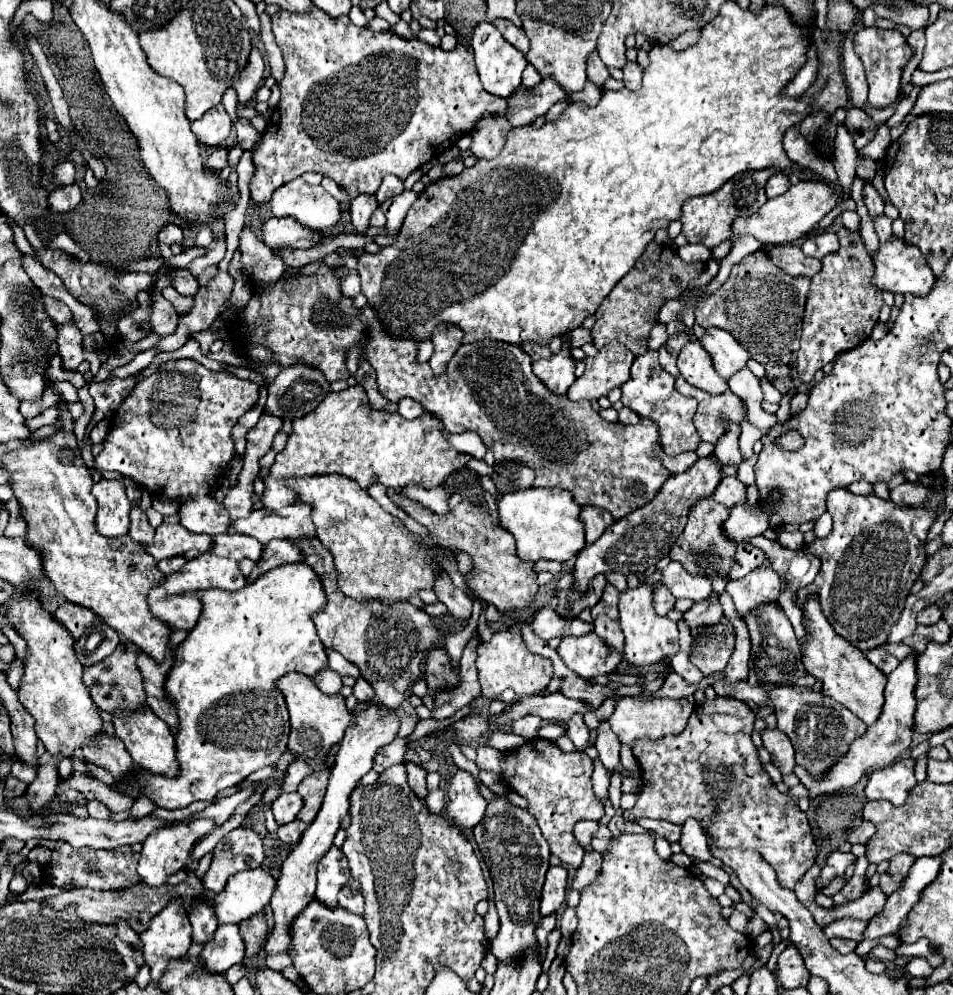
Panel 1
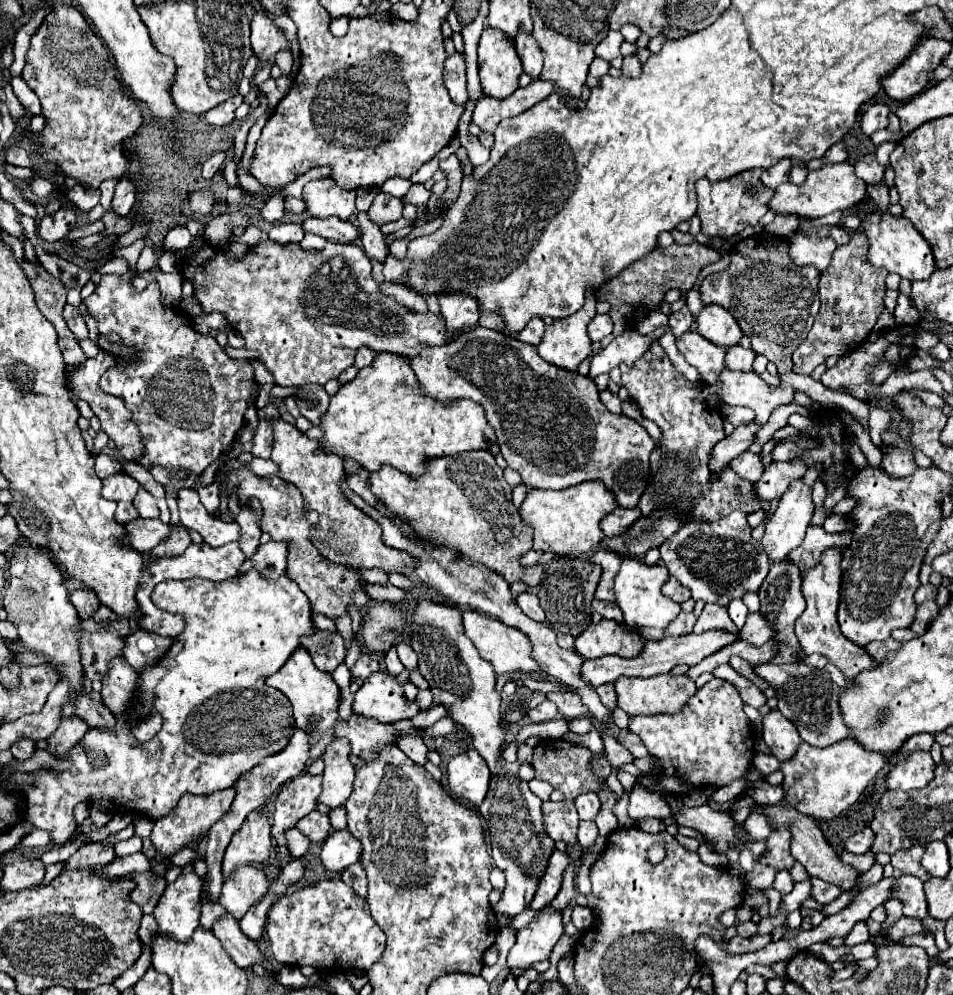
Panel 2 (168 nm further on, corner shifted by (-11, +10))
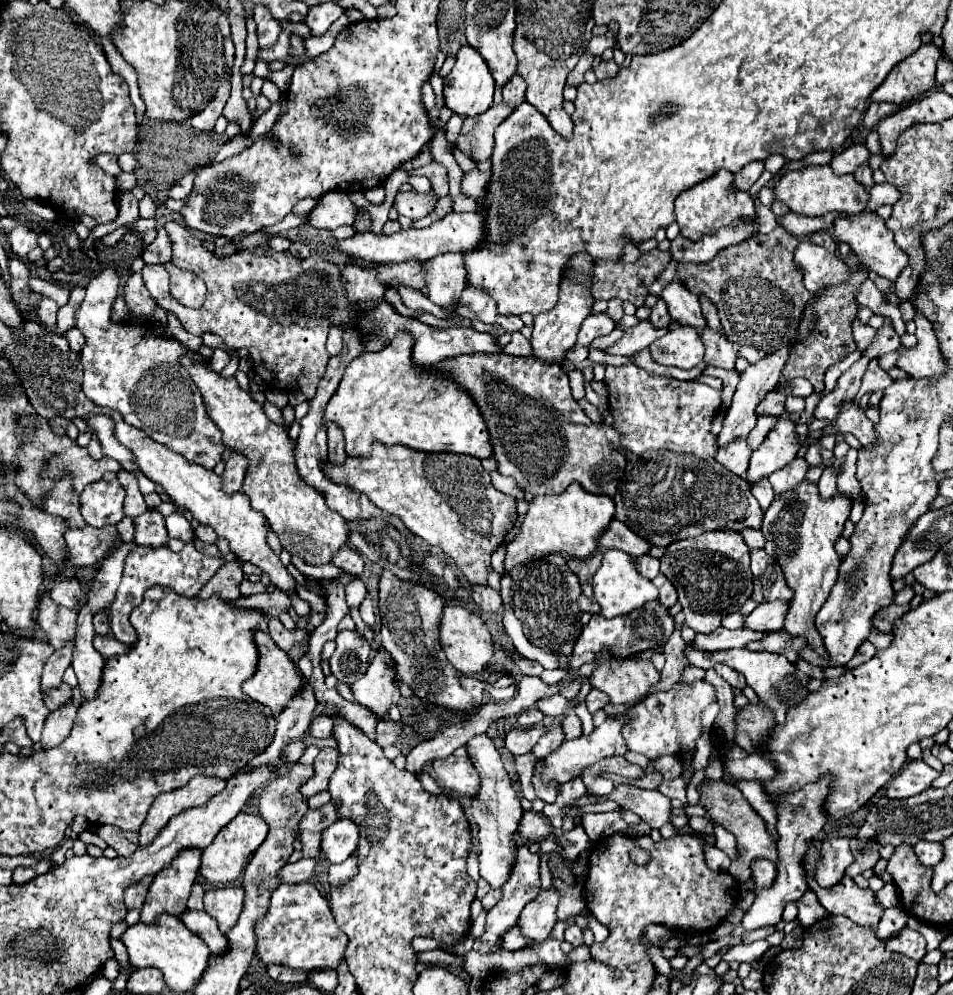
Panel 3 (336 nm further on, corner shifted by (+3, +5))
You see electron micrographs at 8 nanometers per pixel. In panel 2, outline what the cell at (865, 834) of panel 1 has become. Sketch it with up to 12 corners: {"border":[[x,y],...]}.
{"border":[[866,826],[846,838],[844,850],[866,854],[872,846],[872,828]]}

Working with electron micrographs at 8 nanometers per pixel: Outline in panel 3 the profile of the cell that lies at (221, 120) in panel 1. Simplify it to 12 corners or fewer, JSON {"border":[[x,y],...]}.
{"border":[[224,75],[208,107],[190,119],[192,127],[212,131],[222,115],[230,83]]}

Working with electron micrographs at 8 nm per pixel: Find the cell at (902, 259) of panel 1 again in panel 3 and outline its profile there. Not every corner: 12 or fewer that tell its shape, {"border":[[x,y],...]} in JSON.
{"border":[[876,213],[838,217],[834,237],[896,281],[906,253]]}

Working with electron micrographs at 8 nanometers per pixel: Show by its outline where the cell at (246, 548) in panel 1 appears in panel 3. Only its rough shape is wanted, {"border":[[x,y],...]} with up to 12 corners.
{"border":[[180,511],[166,517],[170,537],[194,543],[190,521]]}

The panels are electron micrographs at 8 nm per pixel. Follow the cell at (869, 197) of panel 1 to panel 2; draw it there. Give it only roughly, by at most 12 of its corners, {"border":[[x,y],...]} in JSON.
{"border":[[868,152],[854,162],[854,174],[866,184],[884,178],[884,166]]}

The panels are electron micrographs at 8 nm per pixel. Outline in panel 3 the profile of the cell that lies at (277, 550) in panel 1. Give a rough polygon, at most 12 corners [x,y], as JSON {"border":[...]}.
{"border":[[238,559],[224,563],[202,587],[198,599],[218,593],[226,601],[242,599],[244,571]]}

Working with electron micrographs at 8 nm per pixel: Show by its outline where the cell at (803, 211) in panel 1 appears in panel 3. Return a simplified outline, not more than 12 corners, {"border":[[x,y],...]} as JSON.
{"border":[[828,165],[788,171],[776,201],[798,215],[854,215],[868,191]]}

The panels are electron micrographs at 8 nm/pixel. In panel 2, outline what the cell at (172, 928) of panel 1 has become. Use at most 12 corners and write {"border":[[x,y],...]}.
{"border":[[188,862],[152,912],[186,942],[200,924],[202,880]]}

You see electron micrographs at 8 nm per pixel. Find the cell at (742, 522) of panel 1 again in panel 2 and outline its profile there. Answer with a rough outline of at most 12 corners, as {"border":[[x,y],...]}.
{"border":[[800,458],[770,462],[754,484],[756,498],[780,500],[808,466]]}

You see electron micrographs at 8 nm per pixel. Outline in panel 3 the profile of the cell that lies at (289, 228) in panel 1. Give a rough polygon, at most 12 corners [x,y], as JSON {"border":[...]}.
{"border":[[448,213],[426,229],[336,241],[370,263],[426,261],[484,237],[482,215]]}

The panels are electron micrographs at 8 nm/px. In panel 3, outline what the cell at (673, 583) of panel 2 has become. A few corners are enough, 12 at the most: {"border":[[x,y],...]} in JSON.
{"border":[[664,575],[652,579],[660,589],[660,603],[672,607],[678,601],[674,585]]}

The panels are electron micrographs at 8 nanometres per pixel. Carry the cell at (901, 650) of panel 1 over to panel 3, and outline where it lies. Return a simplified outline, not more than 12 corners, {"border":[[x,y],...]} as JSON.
{"border":[[878,629],[870,633],[870,641],[876,649],[890,647],[892,633]]}

